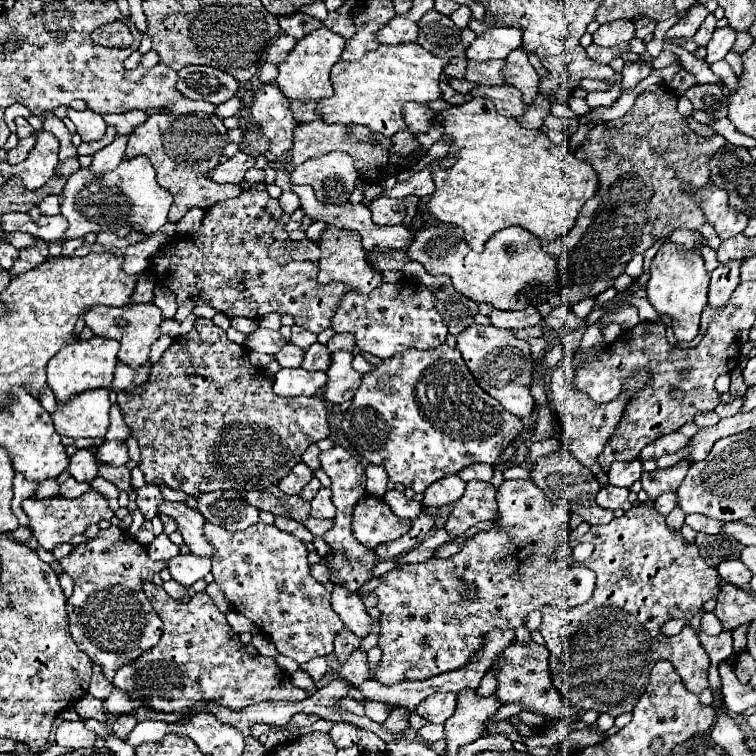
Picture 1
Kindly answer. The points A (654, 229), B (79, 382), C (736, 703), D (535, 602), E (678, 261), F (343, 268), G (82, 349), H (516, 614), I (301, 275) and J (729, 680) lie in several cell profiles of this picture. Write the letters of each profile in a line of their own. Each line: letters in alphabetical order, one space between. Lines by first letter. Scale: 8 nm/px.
A
B G
C J
D H
E
F
I

